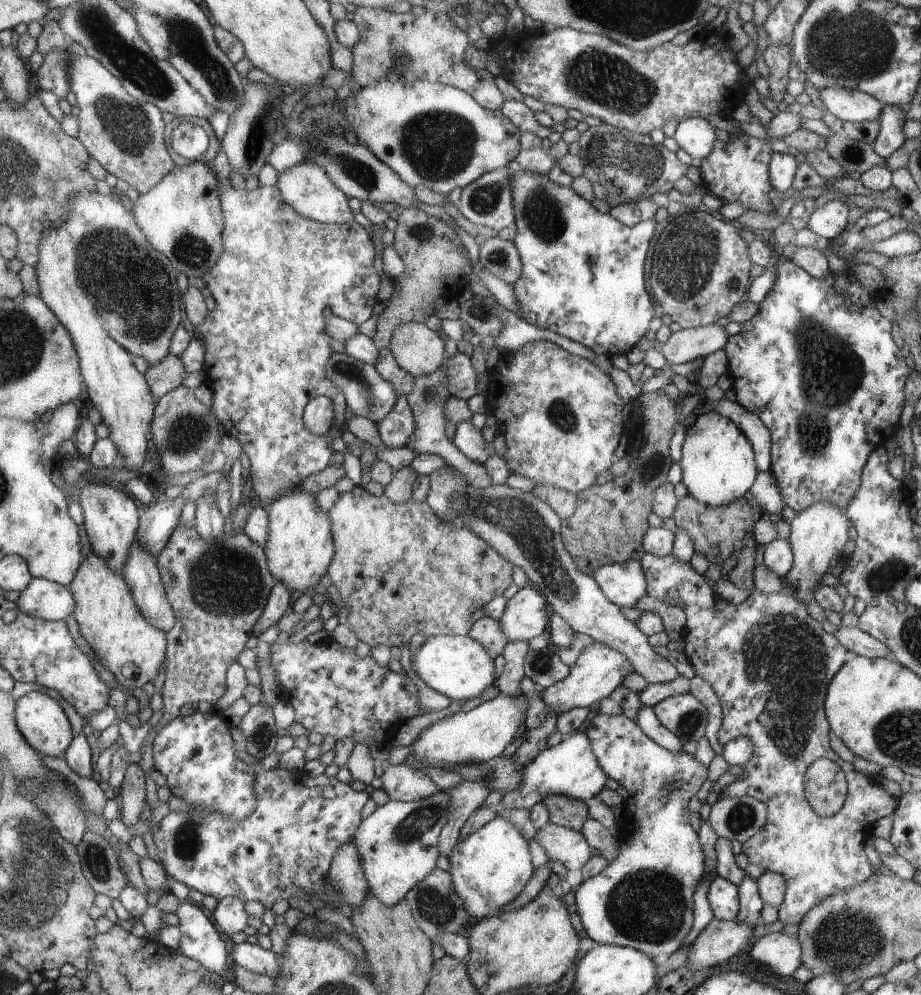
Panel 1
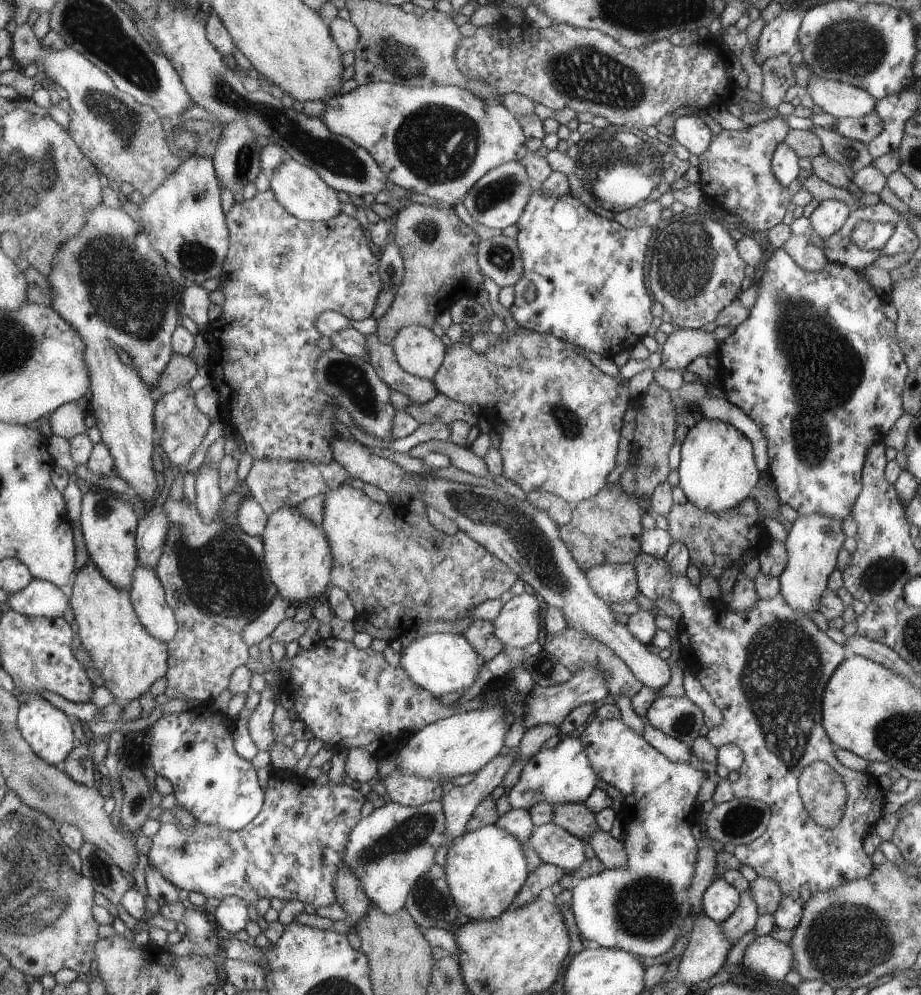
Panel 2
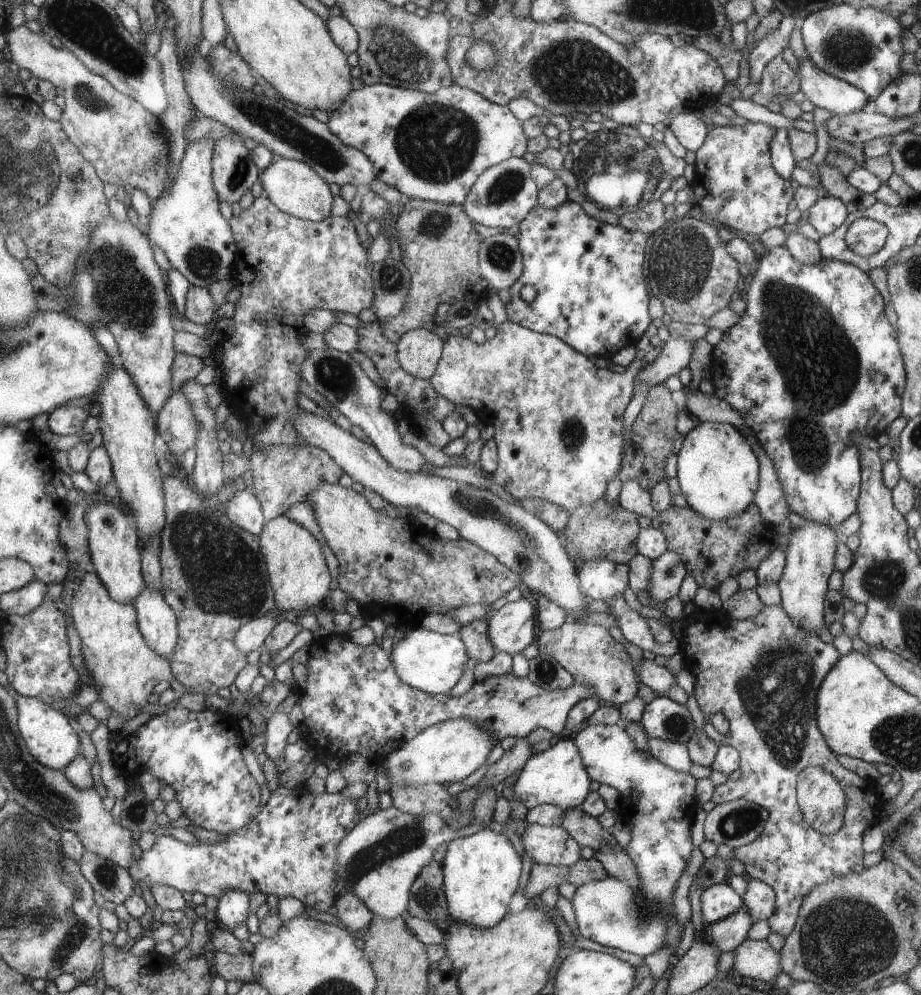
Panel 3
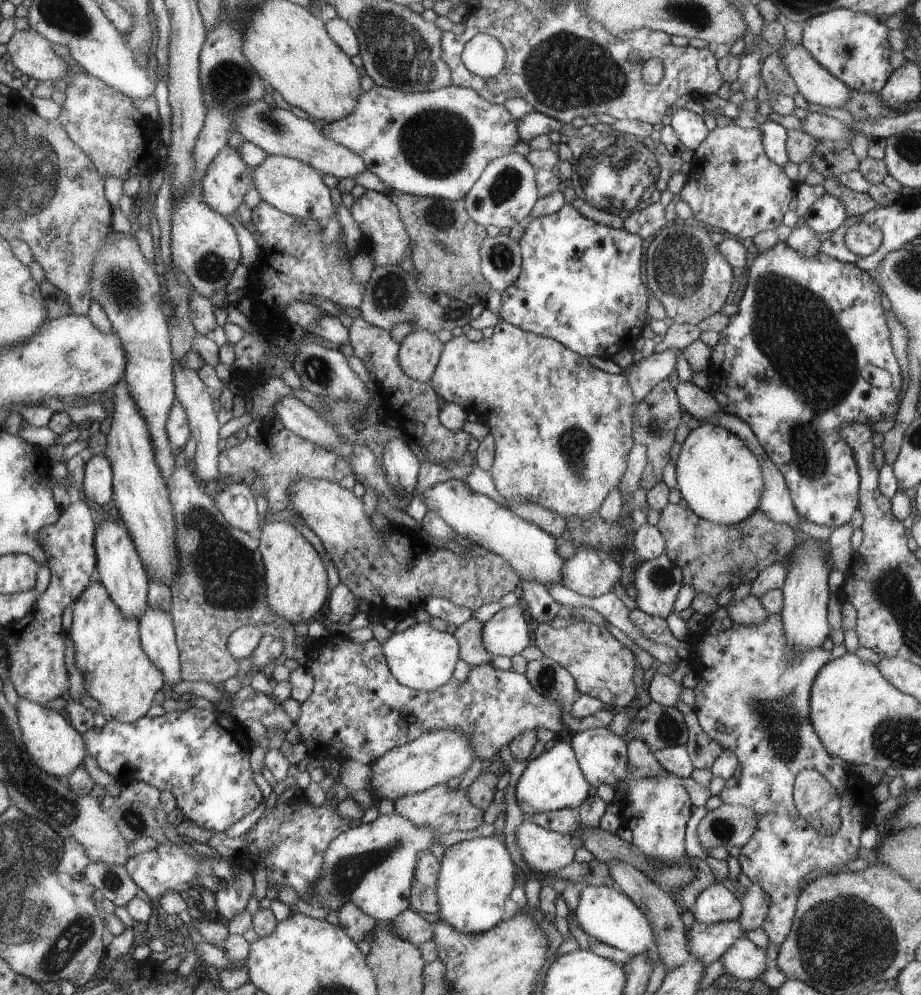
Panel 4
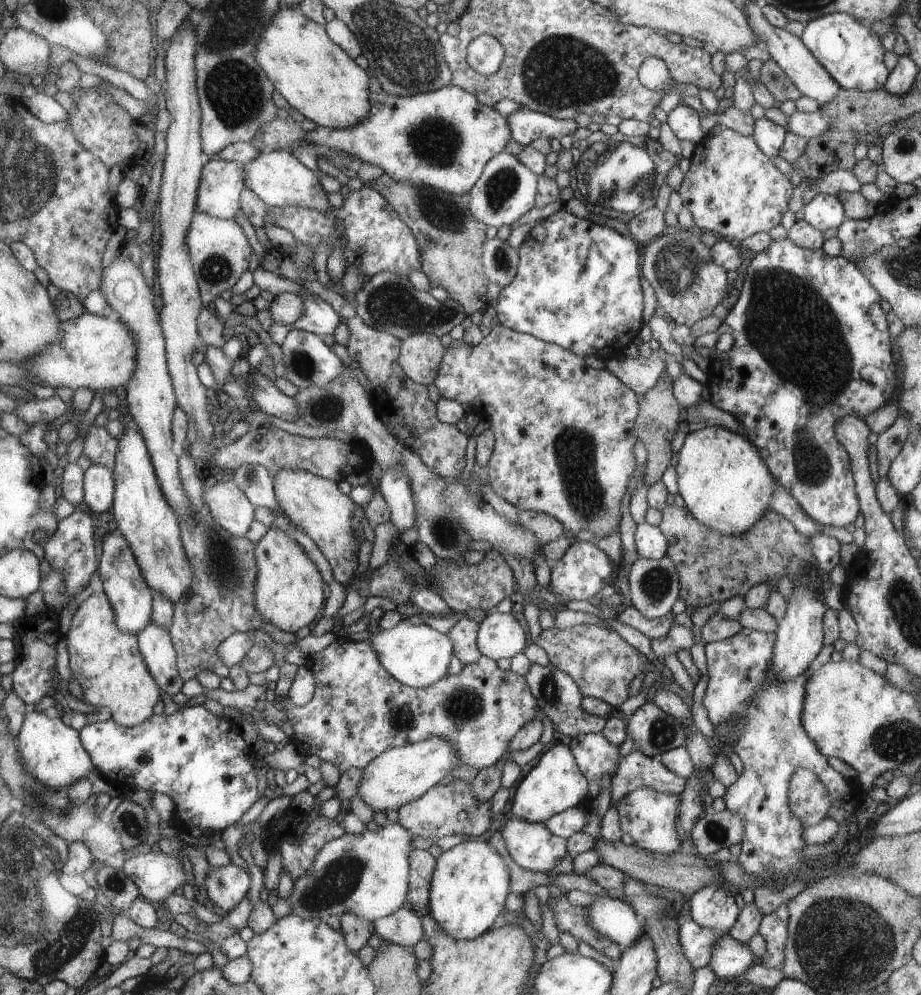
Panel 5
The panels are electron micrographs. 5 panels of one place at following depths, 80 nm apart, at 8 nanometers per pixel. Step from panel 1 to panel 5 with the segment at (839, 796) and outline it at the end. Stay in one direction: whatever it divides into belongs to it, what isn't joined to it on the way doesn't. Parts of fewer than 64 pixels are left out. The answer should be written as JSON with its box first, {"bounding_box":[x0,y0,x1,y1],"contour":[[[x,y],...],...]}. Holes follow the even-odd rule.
{"bounding_box":[788,768,834,828],"contour":[[[798,768],[790,780],[788,805],[798,821],[808,828],[830,817],[834,802],[828,788],[812,770]]]}

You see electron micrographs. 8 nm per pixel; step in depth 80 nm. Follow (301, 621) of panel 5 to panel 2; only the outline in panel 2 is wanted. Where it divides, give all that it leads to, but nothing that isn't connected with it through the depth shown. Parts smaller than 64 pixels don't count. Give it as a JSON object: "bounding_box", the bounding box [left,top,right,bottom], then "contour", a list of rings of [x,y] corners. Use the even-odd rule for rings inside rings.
{"bounding_box":[261,507,332,606],"contour":[[[282,507],[280,511],[275,514],[271,514],[267,518],[267,523],[264,529],[261,539],[264,541],[264,555],[265,555],[265,563],[266,568],[269,569],[269,577],[270,580],[273,580],[273,583],[277,585],[277,594],[282,597],[286,602],[289,602],[290,606],[296,605],[296,602],[308,602],[310,598],[314,598],[314,596],[320,596],[320,594],[324,594],[326,590],[328,590],[328,586],[330,586],[330,566],[332,564],[332,549],[330,548],[328,537],[325,535],[325,532],[322,532],[322,526],[320,525],[318,528],[312,524],[312,522],[308,521],[305,517],[298,514],[296,509],[290,507]]]}

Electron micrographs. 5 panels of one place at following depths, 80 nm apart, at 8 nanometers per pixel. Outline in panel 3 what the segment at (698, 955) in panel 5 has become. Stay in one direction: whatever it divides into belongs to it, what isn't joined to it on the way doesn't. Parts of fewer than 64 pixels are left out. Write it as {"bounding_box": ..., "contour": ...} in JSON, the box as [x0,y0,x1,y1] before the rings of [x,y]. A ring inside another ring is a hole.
{"bounding_box":[705,908,754,953],"contour":[[[742,908],[724,920],[709,924],[705,932],[719,953],[733,951],[748,936],[754,924],[749,915],[749,908]]]}

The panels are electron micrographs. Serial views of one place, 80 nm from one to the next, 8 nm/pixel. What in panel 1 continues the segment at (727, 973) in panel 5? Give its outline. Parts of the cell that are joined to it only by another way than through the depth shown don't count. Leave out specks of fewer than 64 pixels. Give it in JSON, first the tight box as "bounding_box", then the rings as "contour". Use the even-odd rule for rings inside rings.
{"bounding_box":[749,933,802,977],"contour":[[[769,933],[759,938],[749,951],[752,960],[779,977],[793,976],[801,965],[802,947],[797,936]]]}

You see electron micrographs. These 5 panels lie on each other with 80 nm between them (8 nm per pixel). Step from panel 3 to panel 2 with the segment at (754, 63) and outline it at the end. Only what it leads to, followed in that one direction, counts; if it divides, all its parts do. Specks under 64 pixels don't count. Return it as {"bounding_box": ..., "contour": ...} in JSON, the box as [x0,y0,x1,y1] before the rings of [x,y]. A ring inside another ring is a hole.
{"bounding_box":[753,9,802,67],"contour":[[[782,9],[782,12],[780,12],[780,15],[775,20],[772,20],[767,26],[764,25],[759,40],[757,41],[757,48],[753,52],[754,62],[758,66],[761,67],[763,62],[772,56],[793,52],[798,42],[802,17],[798,11],[785,11]]]}

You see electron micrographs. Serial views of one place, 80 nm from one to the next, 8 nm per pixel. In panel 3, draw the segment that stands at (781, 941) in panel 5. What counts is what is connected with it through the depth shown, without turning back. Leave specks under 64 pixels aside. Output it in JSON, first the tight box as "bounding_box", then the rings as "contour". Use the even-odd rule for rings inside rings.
{"bounding_box":[679,605,884,938],"contour":[[[763,605],[762,610],[754,618],[749,618],[743,621],[732,619],[729,624],[720,624],[720,626],[710,626],[709,624],[687,625],[685,626],[683,634],[683,640],[680,641],[679,652],[683,655],[683,659],[685,660],[685,668],[687,668],[695,678],[695,698],[698,702],[698,706],[700,706],[700,710],[702,710],[704,714],[704,718],[706,719],[703,730],[718,746],[731,746],[732,748],[735,748],[741,756],[741,778],[738,780],[728,779],[725,783],[715,786],[711,800],[716,804],[720,804],[728,801],[744,799],[765,808],[769,812],[765,829],[762,830],[760,835],[758,835],[758,838],[744,846],[735,848],[734,854],[736,855],[735,858],[738,858],[738,860],[744,864],[746,873],[750,874],[752,879],[762,881],[774,889],[774,912],[767,919],[767,923],[769,924],[771,932],[776,932],[776,934],[780,934],[780,936],[784,936],[786,938],[792,932],[792,929],[795,927],[796,921],[798,920],[799,908],[802,904],[803,898],[817,884],[825,883],[827,880],[832,880],[837,876],[850,875],[864,870],[865,866],[863,866],[862,862],[865,853],[865,850],[863,849],[863,834],[865,828],[878,823],[880,812],[884,805],[884,800],[882,800],[880,794],[877,792],[876,786],[878,784],[876,781],[874,779],[860,778],[860,776],[856,773],[842,766],[838,759],[836,759],[837,754],[829,747],[829,744],[826,744],[826,740],[824,740],[824,737],[820,730],[818,730],[816,724],[817,706],[815,698],[817,697],[818,689],[821,687],[822,680],[824,680],[828,671],[832,668],[832,666],[834,666],[834,663],[841,657],[841,655],[838,654],[838,650],[836,650],[834,645],[822,642],[818,635],[806,633],[805,631],[798,629],[793,620],[786,614],[786,612],[784,612],[784,609],[780,605],[777,607]],[[716,712],[722,712],[722,714],[724,714],[724,716],[728,719],[730,725],[728,736],[720,734],[720,732],[718,732],[718,730],[716,730],[716,728],[712,725],[712,721],[709,719],[709,716],[716,714]],[[807,766],[824,767],[826,772],[834,775],[834,778],[841,784],[842,790],[845,792],[846,810],[843,818],[844,824],[842,825],[842,828],[834,834],[826,836],[825,834],[816,832],[814,828],[805,821],[805,818],[801,814],[801,810],[799,809],[797,803],[797,774],[801,770],[804,770]]]}

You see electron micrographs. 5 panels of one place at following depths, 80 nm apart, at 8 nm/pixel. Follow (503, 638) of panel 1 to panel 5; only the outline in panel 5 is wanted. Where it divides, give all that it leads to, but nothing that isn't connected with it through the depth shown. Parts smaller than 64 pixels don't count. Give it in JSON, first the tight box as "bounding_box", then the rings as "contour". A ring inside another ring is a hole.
{"bounding_box":[447,616,482,665],"contour":[[[463,616],[447,633],[448,638],[454,642],[454,657],[464,665],[474,664],[482,658],[482,652],[477,644],[479,628],[480,624]]]}

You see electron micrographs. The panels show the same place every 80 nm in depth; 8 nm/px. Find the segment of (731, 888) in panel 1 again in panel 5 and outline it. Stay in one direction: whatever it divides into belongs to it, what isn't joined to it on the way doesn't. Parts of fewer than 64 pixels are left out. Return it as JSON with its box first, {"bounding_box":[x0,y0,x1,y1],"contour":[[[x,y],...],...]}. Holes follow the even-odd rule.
{"bounding_box":[689,882,741,934],"contour":[[[718,882],[698,890],[689,902],[689,920],[725,934],[734,927],[741,912],[734,896]]]}

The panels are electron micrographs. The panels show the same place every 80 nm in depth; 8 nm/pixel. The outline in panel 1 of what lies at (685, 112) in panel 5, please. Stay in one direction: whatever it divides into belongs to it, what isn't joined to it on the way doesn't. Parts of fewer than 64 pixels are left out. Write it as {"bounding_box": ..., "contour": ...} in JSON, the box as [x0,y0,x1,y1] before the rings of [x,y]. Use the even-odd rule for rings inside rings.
{"bounding_box":[673,117,717,158],"contour":[[[701,117],[683,118],[677,125],[673,138],[682,150],[692,158],[706,158],[717,143],[716,132],[707,120]]]}

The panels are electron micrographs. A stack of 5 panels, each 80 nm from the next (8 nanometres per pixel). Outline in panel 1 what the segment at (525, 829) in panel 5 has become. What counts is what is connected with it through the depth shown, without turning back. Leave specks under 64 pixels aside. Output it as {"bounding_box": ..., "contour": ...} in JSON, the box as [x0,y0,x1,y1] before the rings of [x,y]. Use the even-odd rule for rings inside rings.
{"bounding_box":[535,822,592,870],"contour":[[[550,822],[537,829],[535,841],[544,848],[549,860],[560,862],[567,870],[580,870],[592,857],[591,846],[580,831]]]}

